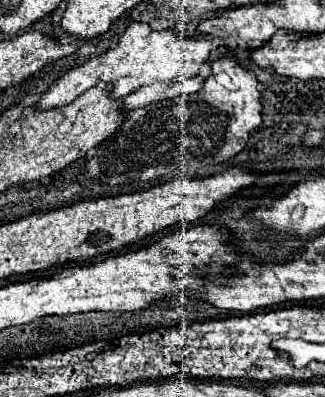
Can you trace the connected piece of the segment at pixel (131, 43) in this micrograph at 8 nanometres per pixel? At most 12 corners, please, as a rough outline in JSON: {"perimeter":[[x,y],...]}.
{"perimeter":[[131,21],[105,53],[61,75],[37,109],[99,81],[115,99],[189,79],[211,43]]}

